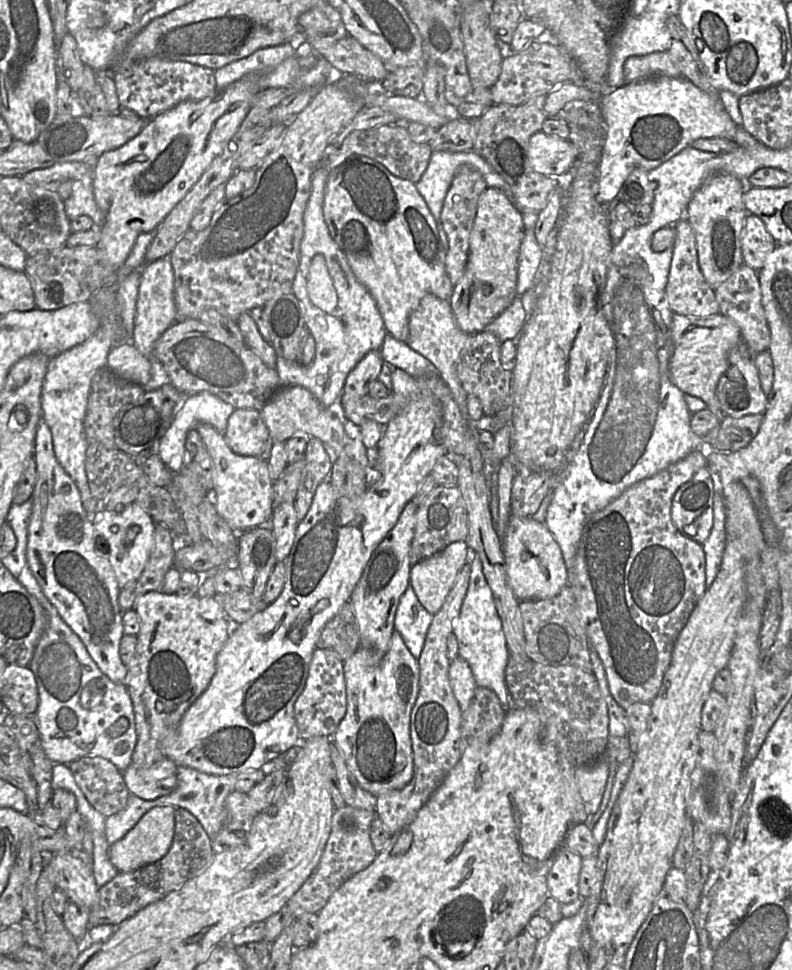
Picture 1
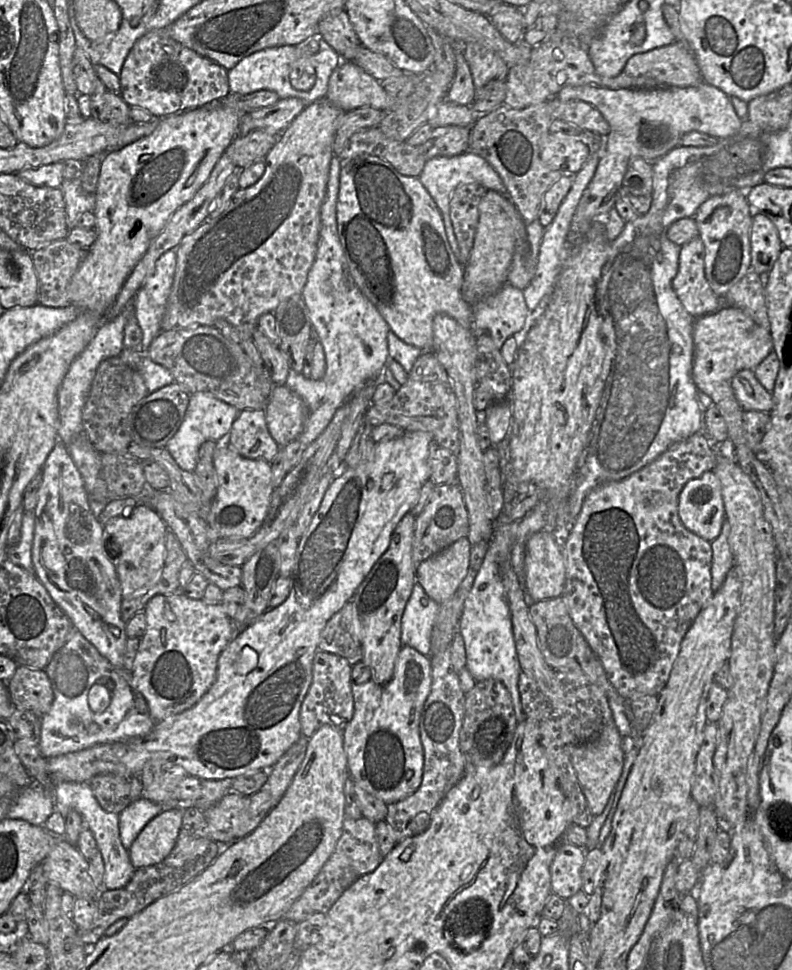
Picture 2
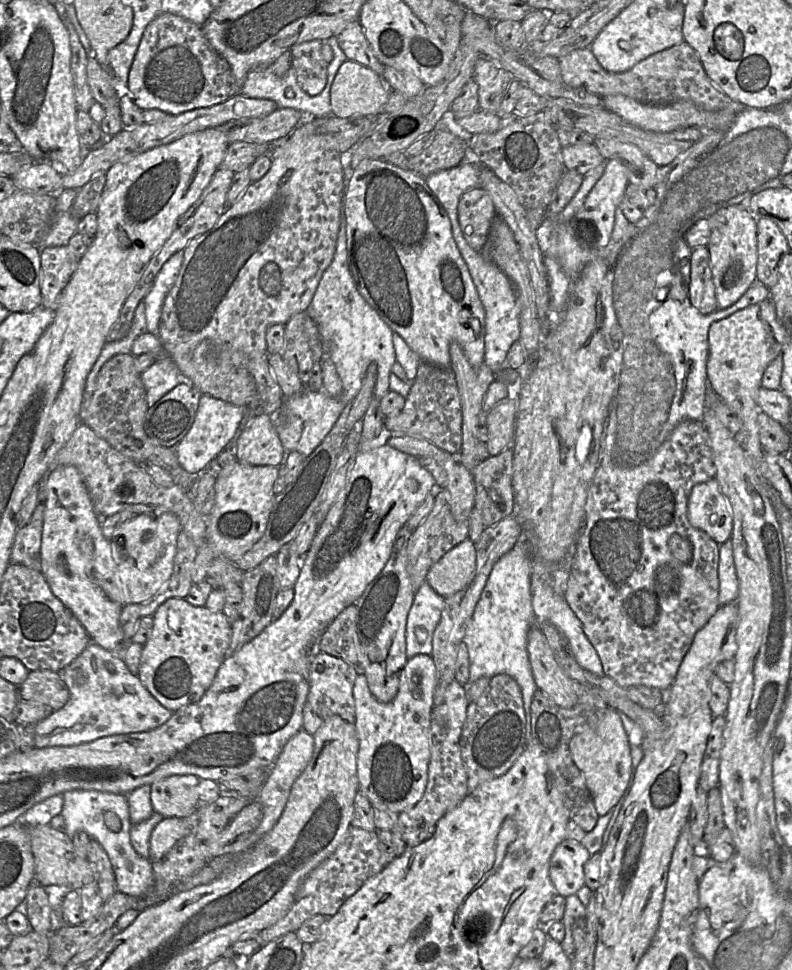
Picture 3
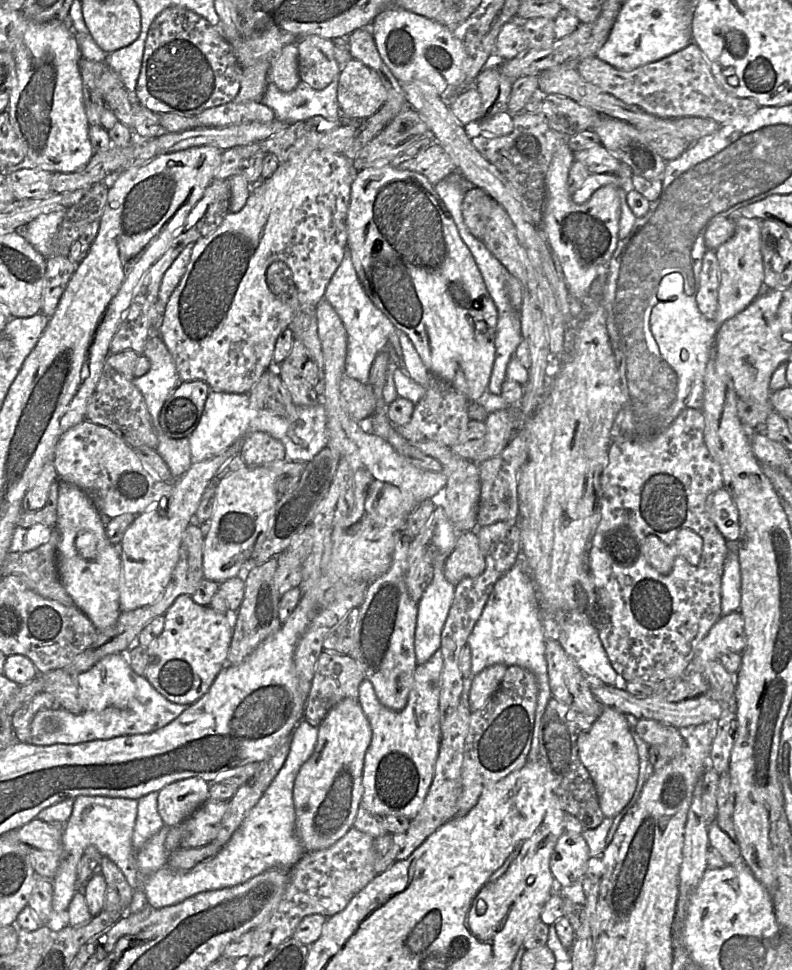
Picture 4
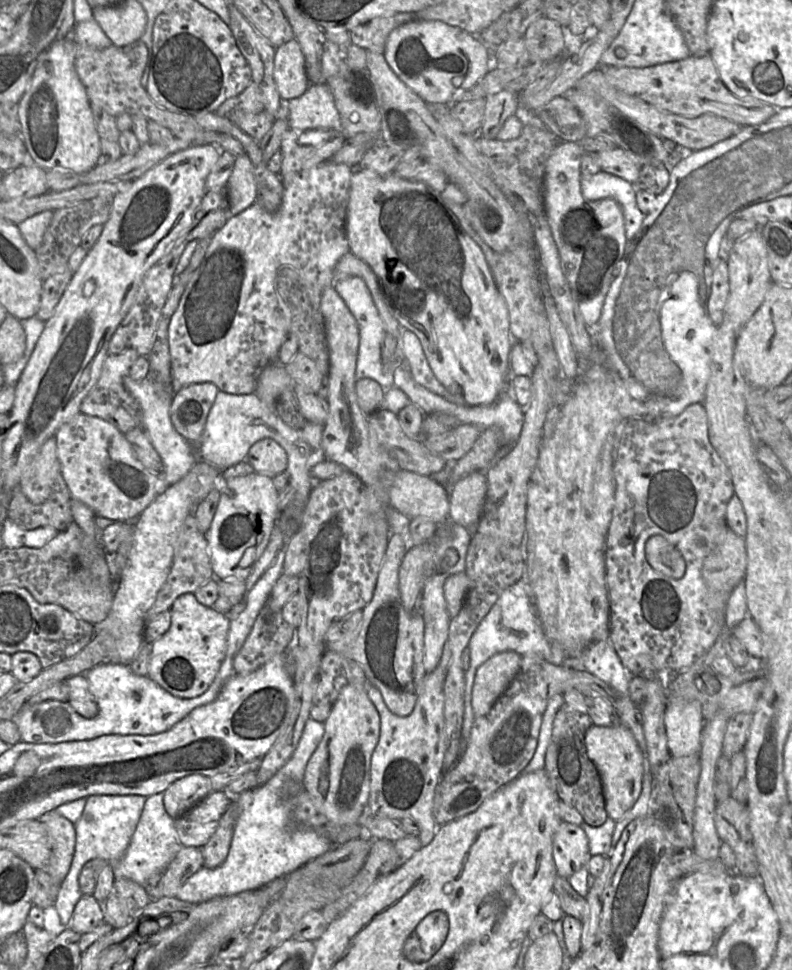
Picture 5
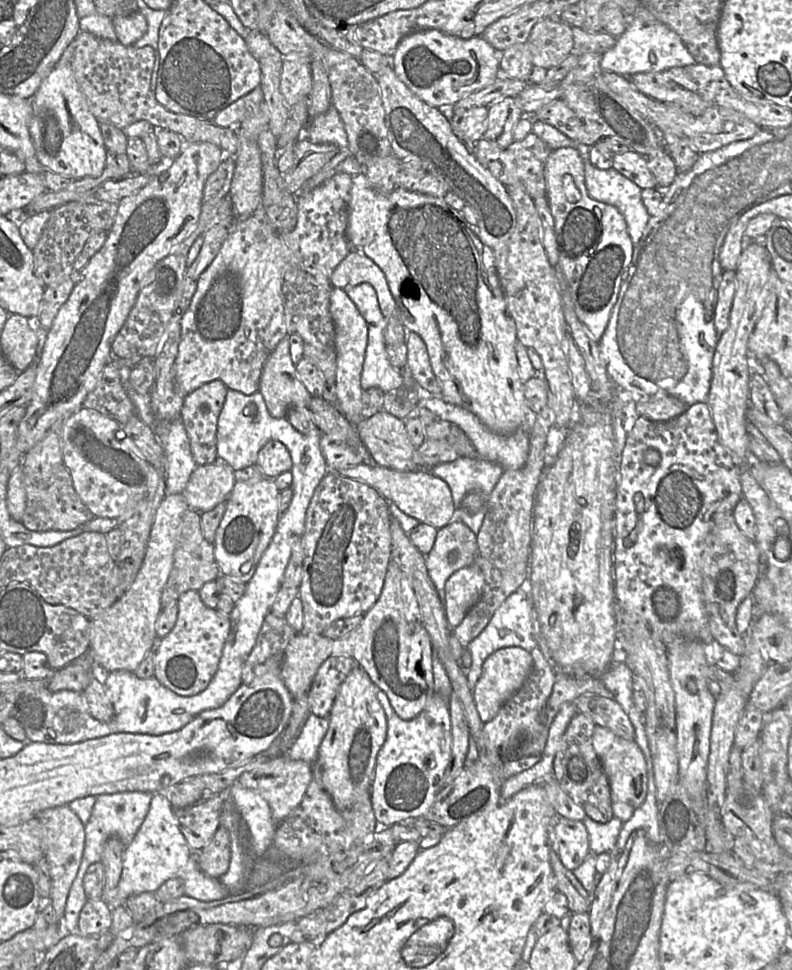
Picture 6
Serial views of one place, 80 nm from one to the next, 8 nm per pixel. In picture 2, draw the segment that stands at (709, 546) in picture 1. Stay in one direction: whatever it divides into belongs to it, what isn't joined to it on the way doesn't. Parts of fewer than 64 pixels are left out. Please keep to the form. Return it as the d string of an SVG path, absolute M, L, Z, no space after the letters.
M724 521L719 536L711 542L712 547L712 567L711 586L717 591L723 584L729 571L735 567L733 553L729 544L730 524Z

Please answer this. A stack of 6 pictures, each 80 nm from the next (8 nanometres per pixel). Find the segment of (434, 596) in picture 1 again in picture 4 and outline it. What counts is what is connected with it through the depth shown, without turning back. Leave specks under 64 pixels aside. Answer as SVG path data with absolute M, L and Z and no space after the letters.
M468 531L461 534L456 546L445 560L444 575L451 584L456 585L466 577L479 575L484 567L484 557L476 532Z

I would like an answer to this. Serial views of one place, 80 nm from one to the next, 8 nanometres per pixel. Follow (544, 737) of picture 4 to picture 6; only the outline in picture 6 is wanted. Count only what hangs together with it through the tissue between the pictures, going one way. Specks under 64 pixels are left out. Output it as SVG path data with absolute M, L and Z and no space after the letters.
M581 712L573 716L561 738L560 748L555 754L552 777L563 791L583 808L586 816L596 822L605 823L614 816L609 780L592 744L594 726L592 719Z

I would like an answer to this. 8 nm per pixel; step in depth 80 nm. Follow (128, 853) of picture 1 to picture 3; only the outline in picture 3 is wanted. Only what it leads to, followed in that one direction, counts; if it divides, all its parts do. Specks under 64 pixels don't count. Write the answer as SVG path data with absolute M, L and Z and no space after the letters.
M162 818L151 832L148 859L153 862L163 858L183 835L183 818Z

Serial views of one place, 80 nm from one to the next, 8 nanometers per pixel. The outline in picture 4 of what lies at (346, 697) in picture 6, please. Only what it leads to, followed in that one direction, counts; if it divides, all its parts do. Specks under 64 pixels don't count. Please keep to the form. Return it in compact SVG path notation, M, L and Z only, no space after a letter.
M345 698L318 727L317 743L293 788L296 833L306 853L326 849L352 828L362 802L364 758L372 739L370 723L358 701Z

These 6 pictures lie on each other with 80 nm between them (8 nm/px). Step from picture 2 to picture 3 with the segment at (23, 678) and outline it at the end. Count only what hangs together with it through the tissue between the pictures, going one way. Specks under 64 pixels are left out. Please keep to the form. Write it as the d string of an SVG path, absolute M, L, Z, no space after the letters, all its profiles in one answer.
M33 670L18 686L18 696L20 700L35 701L58 710L67 703L69 691L58 672Z

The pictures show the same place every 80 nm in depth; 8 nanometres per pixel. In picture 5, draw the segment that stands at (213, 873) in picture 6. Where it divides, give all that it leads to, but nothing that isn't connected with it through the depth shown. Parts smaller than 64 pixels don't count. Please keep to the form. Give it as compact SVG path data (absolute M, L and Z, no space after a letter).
M230 802L215 833L202 847L204 857L203 866L207 868L216 868L224 863L229 853L238 816L239 805L236 802Z

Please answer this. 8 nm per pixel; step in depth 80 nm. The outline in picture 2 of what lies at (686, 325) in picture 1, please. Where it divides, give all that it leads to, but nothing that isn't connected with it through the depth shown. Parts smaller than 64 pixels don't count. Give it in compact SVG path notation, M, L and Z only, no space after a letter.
M725 308L698 317L693 324L694 357L692 379L698 390L706 394L731 429L734 441L742 441L741 416L745 410L738 403L731 381L741 370L752 370L773 352L771 332L756 324L740 309Z

